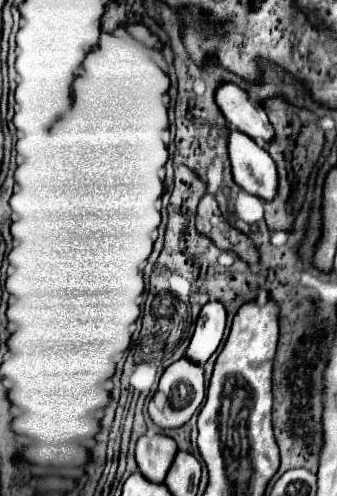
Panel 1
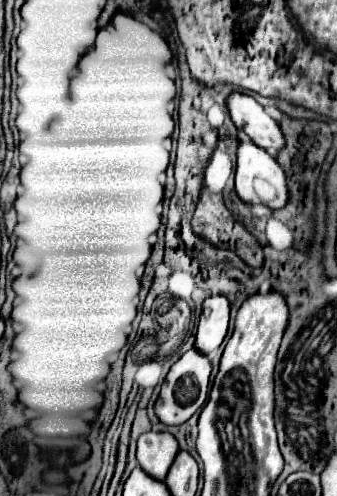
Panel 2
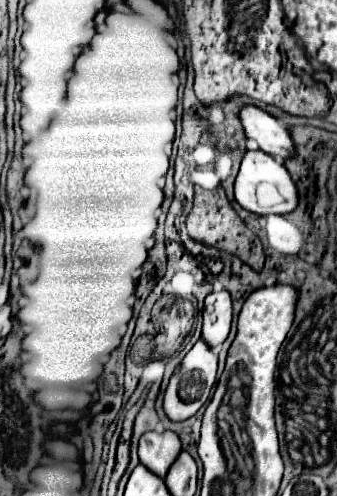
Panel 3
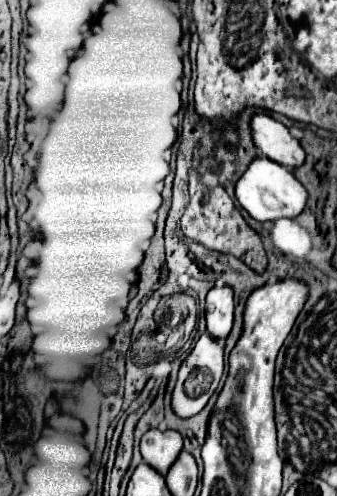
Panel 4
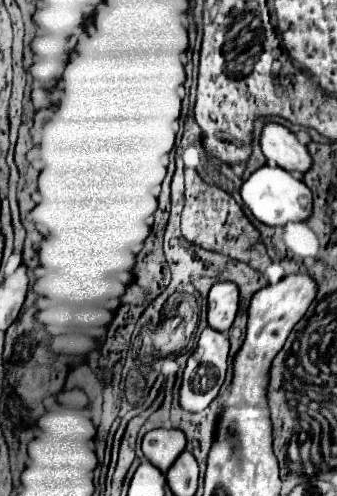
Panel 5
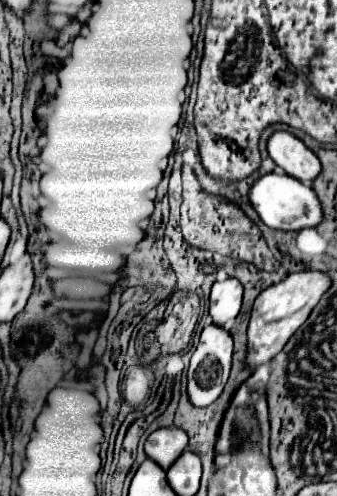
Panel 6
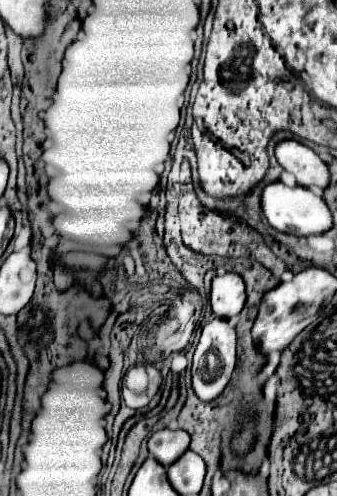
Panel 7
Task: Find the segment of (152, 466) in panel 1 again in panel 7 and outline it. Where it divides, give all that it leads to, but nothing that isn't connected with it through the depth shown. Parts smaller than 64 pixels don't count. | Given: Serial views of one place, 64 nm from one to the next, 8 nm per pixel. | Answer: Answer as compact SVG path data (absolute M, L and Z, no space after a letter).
M164 428L150 436L148 450L150 450L150 456L160 460L160 464L168 468L172 462L178 460L178 456L182 456L188 450L188 444L190 444L188 432Z

